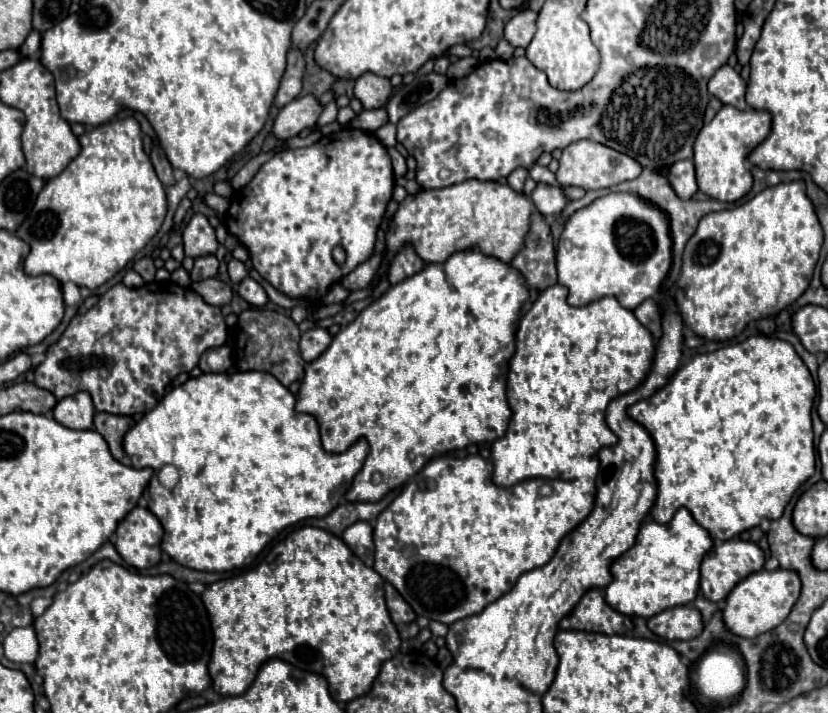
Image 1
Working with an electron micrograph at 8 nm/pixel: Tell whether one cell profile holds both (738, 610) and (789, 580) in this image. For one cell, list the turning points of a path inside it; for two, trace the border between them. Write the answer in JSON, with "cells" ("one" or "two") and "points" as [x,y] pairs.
{"cells":"one","points":[[747,611],[779,584]]}

